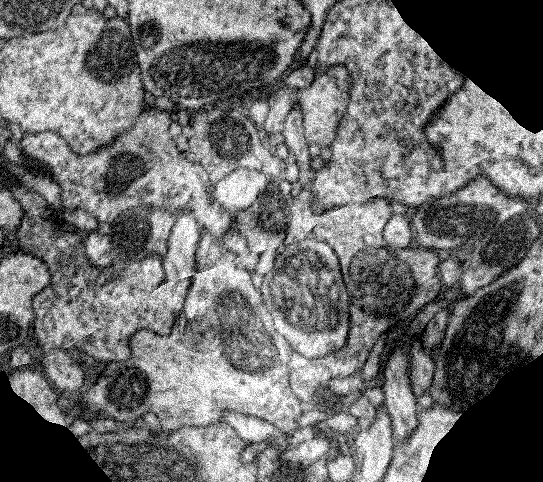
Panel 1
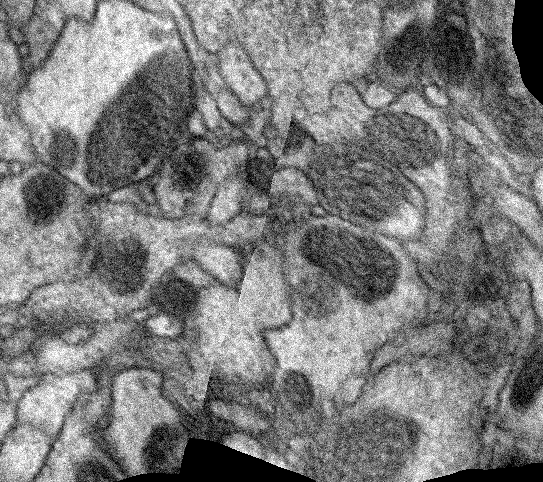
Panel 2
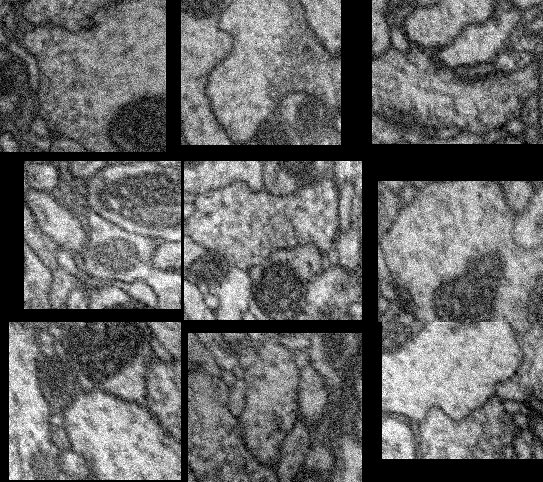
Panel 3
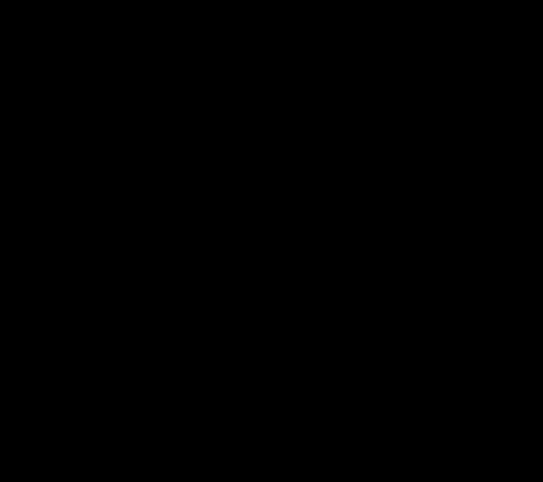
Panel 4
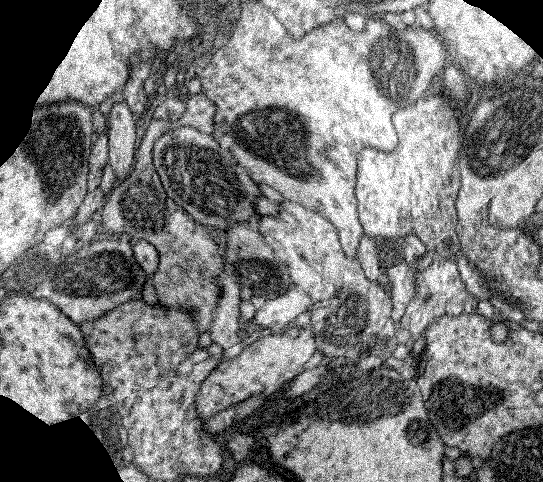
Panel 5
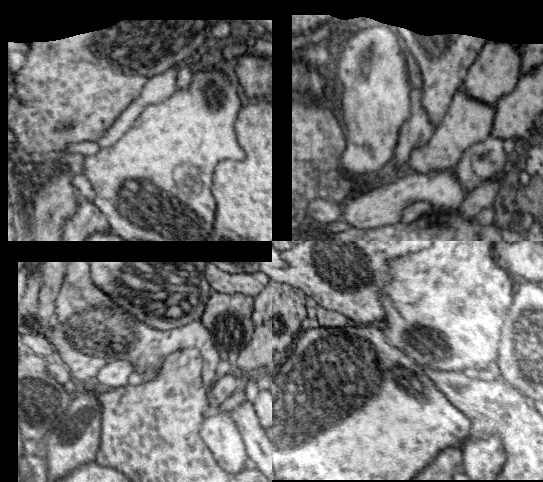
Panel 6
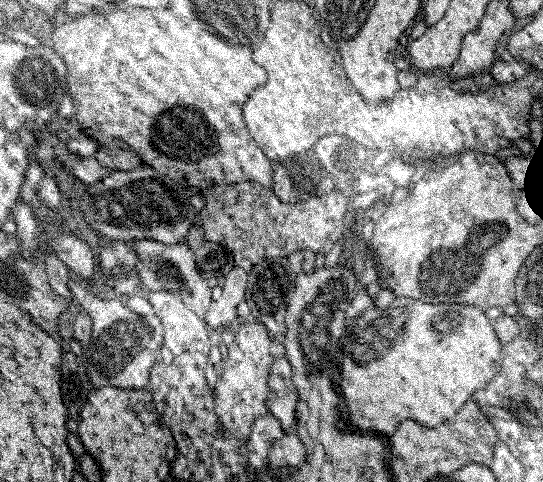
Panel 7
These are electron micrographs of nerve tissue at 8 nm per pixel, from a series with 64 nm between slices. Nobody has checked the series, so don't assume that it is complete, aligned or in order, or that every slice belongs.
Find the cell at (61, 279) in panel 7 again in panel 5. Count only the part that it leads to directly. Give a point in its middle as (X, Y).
(98, 156)

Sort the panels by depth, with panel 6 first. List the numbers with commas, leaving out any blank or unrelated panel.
6, 2, 1, 5, 3, 7

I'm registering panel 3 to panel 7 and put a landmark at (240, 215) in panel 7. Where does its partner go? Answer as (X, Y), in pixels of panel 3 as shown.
(226, 218)

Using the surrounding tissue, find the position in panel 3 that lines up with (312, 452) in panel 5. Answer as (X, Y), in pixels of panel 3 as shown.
(396, 390)

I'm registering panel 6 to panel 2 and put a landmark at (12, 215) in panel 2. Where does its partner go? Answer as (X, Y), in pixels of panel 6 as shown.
(464, 331)

